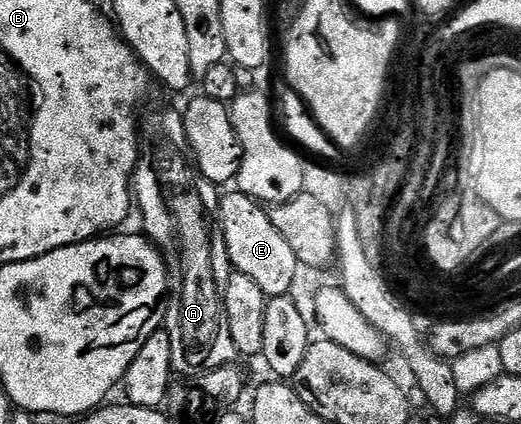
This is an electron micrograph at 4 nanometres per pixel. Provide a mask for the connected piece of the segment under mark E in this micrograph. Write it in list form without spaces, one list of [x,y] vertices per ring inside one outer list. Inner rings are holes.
[[[232,191],[226,196],[224,193],[217,205],[217,217],[223,230],[230,265],[240,275],[251,278],[251,282],[263,290],[266,298],[290,295],[299,271],[295,250],[291,250],[287,238],[283,238],[283,234],[271,226],[268,211],[258,201],[252,200],[243,191]]]

